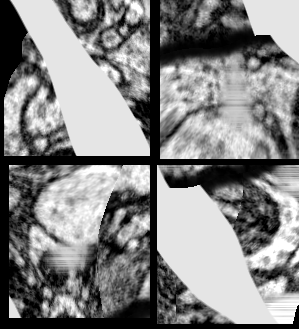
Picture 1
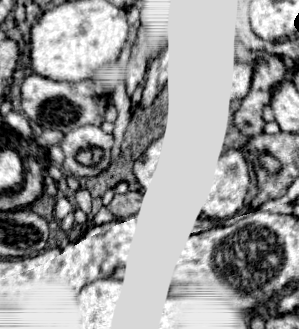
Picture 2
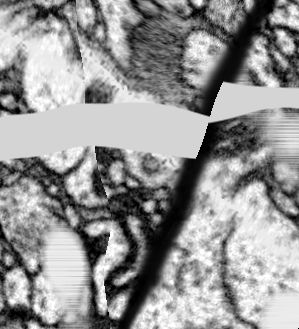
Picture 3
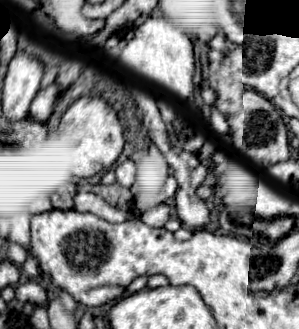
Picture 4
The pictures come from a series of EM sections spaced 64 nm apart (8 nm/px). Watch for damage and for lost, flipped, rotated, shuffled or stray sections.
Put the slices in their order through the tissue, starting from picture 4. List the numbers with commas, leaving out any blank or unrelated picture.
4, 3, 2, 1

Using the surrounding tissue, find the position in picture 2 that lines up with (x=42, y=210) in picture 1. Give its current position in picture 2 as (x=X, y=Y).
(x=33, y=58)

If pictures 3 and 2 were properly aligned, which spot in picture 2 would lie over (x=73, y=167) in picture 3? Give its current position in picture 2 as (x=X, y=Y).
(x=51, y=76)

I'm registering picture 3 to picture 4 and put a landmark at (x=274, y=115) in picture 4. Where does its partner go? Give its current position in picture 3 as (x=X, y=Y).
(x=3, y=228)

